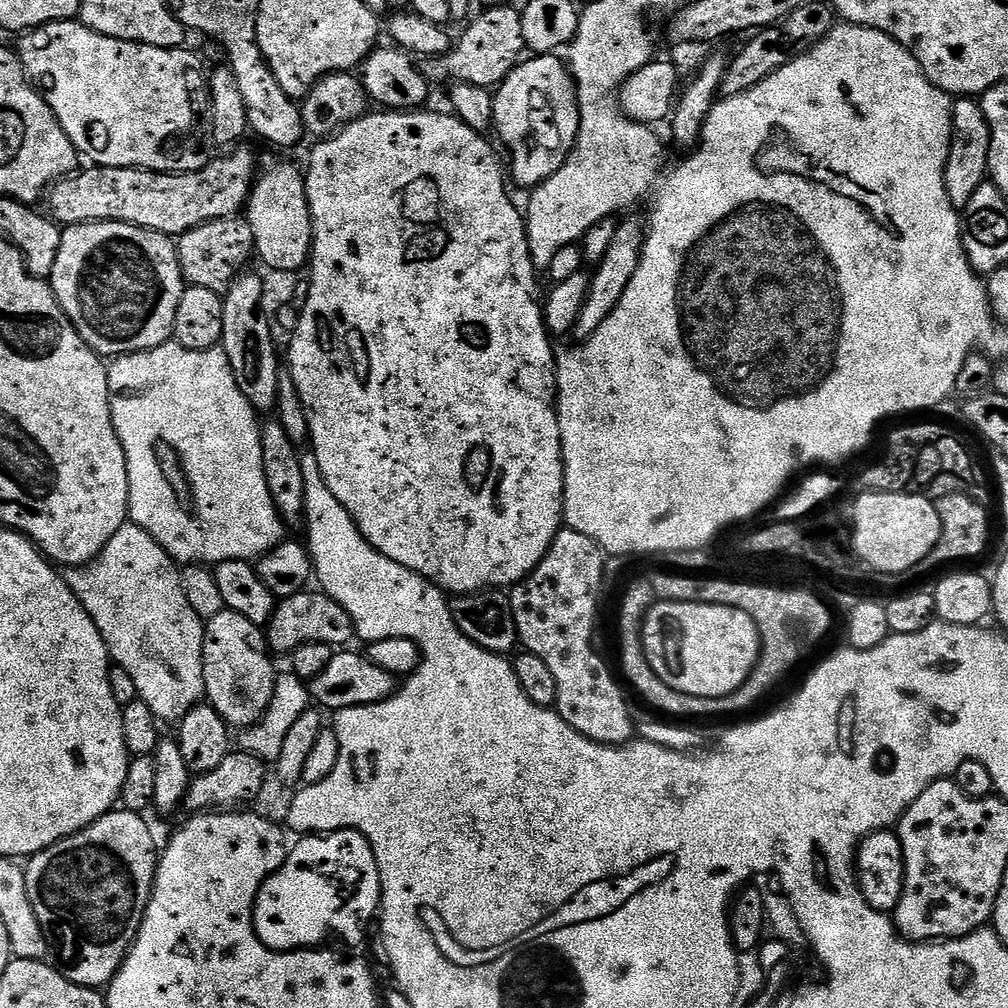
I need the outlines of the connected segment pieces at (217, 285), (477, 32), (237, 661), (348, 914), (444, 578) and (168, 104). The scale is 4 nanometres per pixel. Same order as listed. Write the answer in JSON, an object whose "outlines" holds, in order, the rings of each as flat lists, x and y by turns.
{"outlines":[[[227,216,224,220,211,220,179,237,180,270,191,287,223,294,249,267,248,259,253,259,255,246,247,219]],[[505,6,490,8,481,13,476,21,475,19,471,21,472,28,466,29,461,34,460,40,458,36,448,55,425,59,419,65,420,73,428,80,429,85,444,83,447,85,449,82,455,82,492,90,515,70,526,52,520,12,511,6]],[[227,610,214,614,204,626,204,694,207,703,228,723,229,729,243,730,253,728,266,714,270,700,274,698,274,686,278,668,272,665,273,653,268,646,265,629]],[[340,829,327,834,308,834,292,844,289,854,278,871,268,876,255,898,252,925,261,945,276,952,301,951,319,947,330,934,344,943,356,946,363,942,366,928,379,913,381,875,369,840,358,831]],[[376,110,376,113,374,113,374,112,375,112,375,111,373,111,373,112,372,112,372,113,371,113,371,114,365,114,365,115,363,115,363,116,361,116,361,117,360,117,360,119,358,119,358,120,354,120,354,121,352,121,352,123,350,123,350,124,345,124,345,125,344,125,344,127,343,127,343,128,341,128,341,129,339,129,339,131,337,131,337,132,336,132,336,133,335,133,335,134,333,134,333,135,331,135,331,136,329,136,329,137,327,137,327,138,324,138,324,139,321,139,321,140,320,140,320,141,319,141,319,143,317,143,317,144,320,144,320,145,318,145,318,146,317,146,317,148,316,148,316,149,314,149,314,150,313,150,313,152,312,152,312,153,310,153,310,154,309,154,309,156,308,156,308,172,307,172,307,168,306,168,306,179,305,179,305,181,304,181,304,189,305,189,305,190,306,190,306,194,307,194,307,195,308,195,308,205,309,205,309,206,310,206,310,214,311,214,311,215,312,215,312,255,311,255,311,257,310,257,310,269,311,269,311,268,312,268,312,276,311,276,311,275,310,275,310,294,309,294,309,298,308,298,308,301,307,301,307,302,306,302,306,306,305,306,305,308,304,308,304,309,302,309,302,310,300,310,300,311,299,311,299,312,298,312,298,318,300,318,300,321,298,321,298,322,297,322,297,324,296,324,296,333,294,333,294,334,293,334,293,336,292,336,292,345,290,345,290,346,289,346,289,348,288,348,288,356,287,356,287,352,286,352,286,370,287,370,287,372,289,372,289,374,290,374,290,375,291,375,291,376,292,376,292,377,293,377,293,378,294,378,294,386,298,386,298,398,302,398,302,406,303,406,303,407,304,407,304,409,305,409,305,410,306,410,306,414,307,414,307,415,308,415,308,434,309,434,309,437,310,437,310,445,311,445,311,444,312,444,312,448,313,448,313,449,312,449,312,448,311,448,311,451,312,451,312,452,313,452,313,453,314,453,314,455,315,455,315,457,316,457,316,461,317,461,317,462,318,462,318,470,319,470,319,471,320,471,320,473,321,473,321,474,322,474,322,478,323,478,323,479,324,479,324,481,325,481,325,482,326,482,326,486,330,486,330,494,334,494,334,498,338,498,338,502,342,502,342,506,343,506,343,507,344,507,344,508,345,508,345,510,347,510,347,511,348,511,348,513,350,513,350,514,351,514,351,516,352,516,352,521,354,521,354,522,355,522,355,523,356,523,356,525,357,525,357,526,358,526,358,530,359,530,359,531,360,531,360,533,362,533,362,534,363,534,363,535,364,535,364,537,365,537,365,538,366,538,366,542,367,542,367,543,368,543,368,545,370,545,370,546,371,546,371,547,372,547,372,548,373,548,373,549,374,549,374,550,378,550,378,551,379,551,379,552,380,552,380,553,381,553,381,554,383,554,383,555,384,555,384,556,385,556,385,557,386,557,386,558,390,558,390,559,391,559,391,560,393,560,393,561,394,561,394,562,398,562,398,563,399,563,399,564,401,564,401,566,402,566,402,567,404,567,404,568,405,568,405,569,406,569,406,570,410,570,410,571,411,571,411,572,416,572,416,573,418,573,418,575,420,575,420,576,422,576,422,577,424,577,424,579,426,579,426,580,429,580,429,581,430,581,430,582,431,582,431,583,432,583,432,584,434,584,434,585,436,585,436,587,437,587,437,588,439,588,439,589,440,589,440,591,441,591,441,592,443,592,443,593,445,593,445,594,455,594,455,595,456,595,456,596,467,596,467,595,468,595,468,593,469,593,469,592,483,592,483,591,485,591,485,590,508,590,508,589,511,589,511,588,512,588,512,587,513,587,513,586,516,586,516,585,519,585,519,584,520,584,520,583,521,583,521,582,523,582,523,581,525,581,525,580,527,580,527,579,529,579,529,576,530,576,530,574,531,574,531,572,533,572,533,570,535,570,535,568,537,568,537,566,538,566,538,565,539,565,539,564,540,564,540,563,541,563,541,562,542,562,542,560,543,560,543,558,544,558,544,555,545,555,545,554,547,554,547,552,548,552,548,551,549,551,549,550,550,550,550,546,551,546,551,545,552,545,552,543,553,543,553,542,554,542,554,538,555,538,555,537,556,537,556,535,558,535,558,533,560,533,560,529,561,529,561,527,562,527,562,521,563,521,563,518,564,518,564,455,563,455,563,454,562,454,562,438,561,438,561,437,560,437,560,427,559,427,559,426,558,426,558,414,557,414,557,413,556,413,556,401,557,401,557,399,558,399,558,397,557,397,557,394,556,394,556,361,557,361,557,357,556,357,556,356,555,356,555,355,553,355,553,356,552,356,552,344,551,344,551,342,550,342,550,341,552,341,552,340,551,340,551,339,550,339,550,333,549,333,549,331,548,331,548,329,547,329,547,328,546,328,546,327,545,327,545,321,544,321,544,313,543,313,543,311,542,311,542,300,541,300,541,297,540,297,540,298,538,298,538,297,536,297,536,276,538,276,538,270,537,270,537,268,536,268,536,267,534,267,534,266,533,266,533,265,532,265,532,252,531,252,531,250,530,250,530,249,528,249,528,230,527,230,527,227,526,227,526,220,525,220,525,217,524,217,524,216,523,216,523,215,522,215,522,212,521,212,521,209,520,209,520,212,519,212,519,210,518,210,518,209,516,209,516,204,515,204,515,202,514,202,514,201,512,201,512,200,511,200,511,198,510,198,510,197,508,197,508,188,507,188,507,186,506,186,506,185,504,185,504,176,505,176,505,180,506,180,506,168,505,168,505,165,504,165,504,168,503,168,503,166,502,166,502,165,500,165,500,160,499,160,499,158,498,158,498,157,496,157,496,152,495,152,495,150,494,150,494,149,492,149,492,148,491,148,491,146,490,146,490,145,488,145,488,144,487,144,487,142,486,142,486,141,484,141,484,139,485,139,485,137,484,137,484,136,483,136,483,135,481,135,481,133,478,133,478,132,476,132,476,131,474,131,474,129,472,129,472,128,471,128,471,127,470,127,470,126,466,126,466,122,462,122,462,121,461,121,461,120,460,120,460,117,459,117,459,116,457,116,457,115,455,115,455,114,449,114,449,113,448,113,448,112,447,112,447,111,445,111,445,112,446,112,446,113,444,113,444,112,428,112,428,111,429,111,429,110]],[[79,19,63,20,47,24,45,28,34,28,30,32,23,33,19,37,20,48,18,55,24,72,32,82,32,87,40,93,41,98,50,106,52,113,58,118,62,130,70,138,77,153,84,156,93,165,101,168,143,168,146,172,158,172,161,174,175,174,178,172,196,172,199,168,207,166,208,161,213,159,214,143,210,135,212,124,209,120,209,81,206,72,200,69,200,60,194,53,183,48,159,48,158,46,146,46,138,42,126,42,118,38,110,38,98,34,94,29,81,24]]]}

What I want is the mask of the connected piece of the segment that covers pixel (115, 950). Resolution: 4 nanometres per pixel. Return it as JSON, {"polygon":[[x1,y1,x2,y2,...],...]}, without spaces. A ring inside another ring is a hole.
{"polygon":[[107,812,89,828,59,840,27,861,26,890,48,940,48,947,61,960,59,963,65,978,83,988,100,990,112,983,144,920,158,863,158,844,156,848,156,840,144,819,139,812]]}

